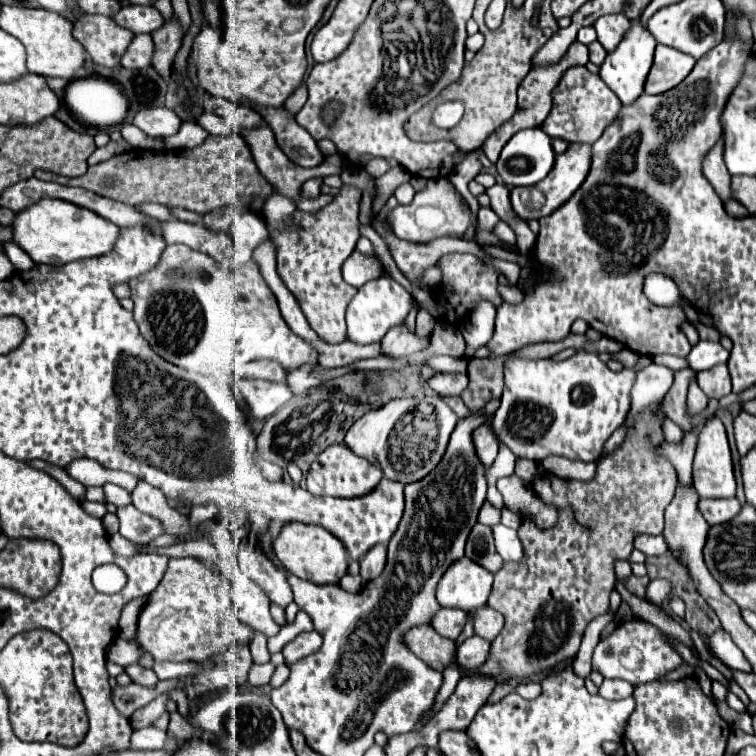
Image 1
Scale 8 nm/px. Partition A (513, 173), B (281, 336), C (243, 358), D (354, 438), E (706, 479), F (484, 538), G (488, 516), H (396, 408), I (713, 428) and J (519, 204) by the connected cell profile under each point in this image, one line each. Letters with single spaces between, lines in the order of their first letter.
A
B C
D H
E I
F
G
J

